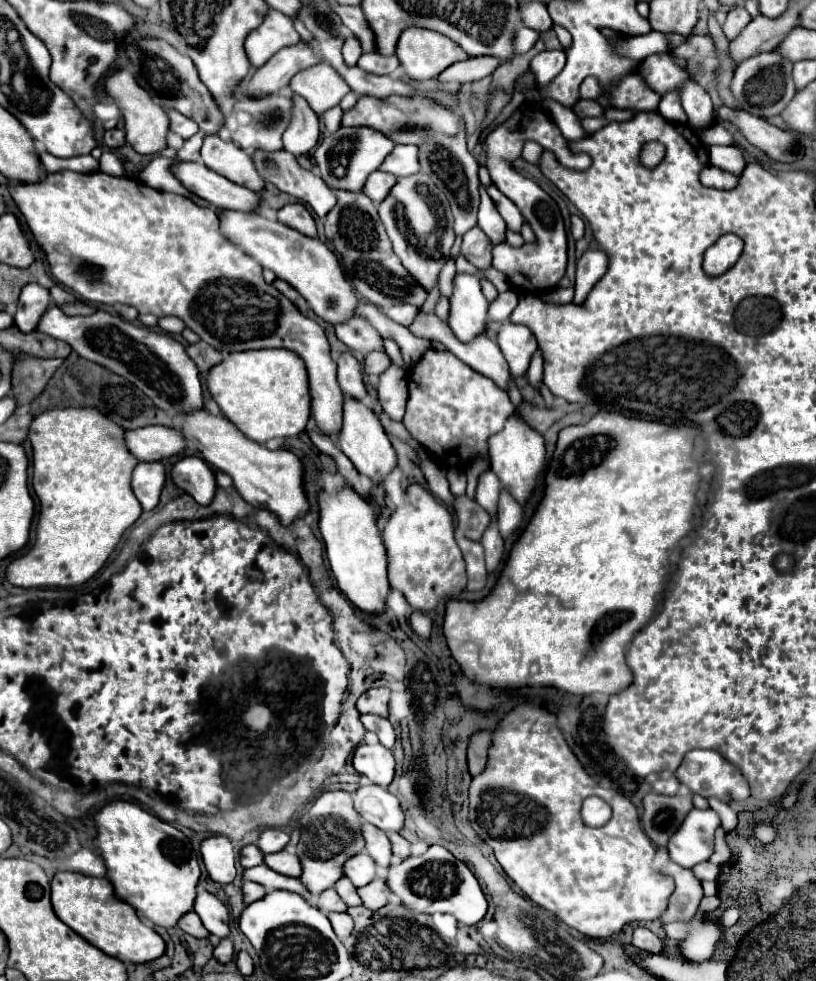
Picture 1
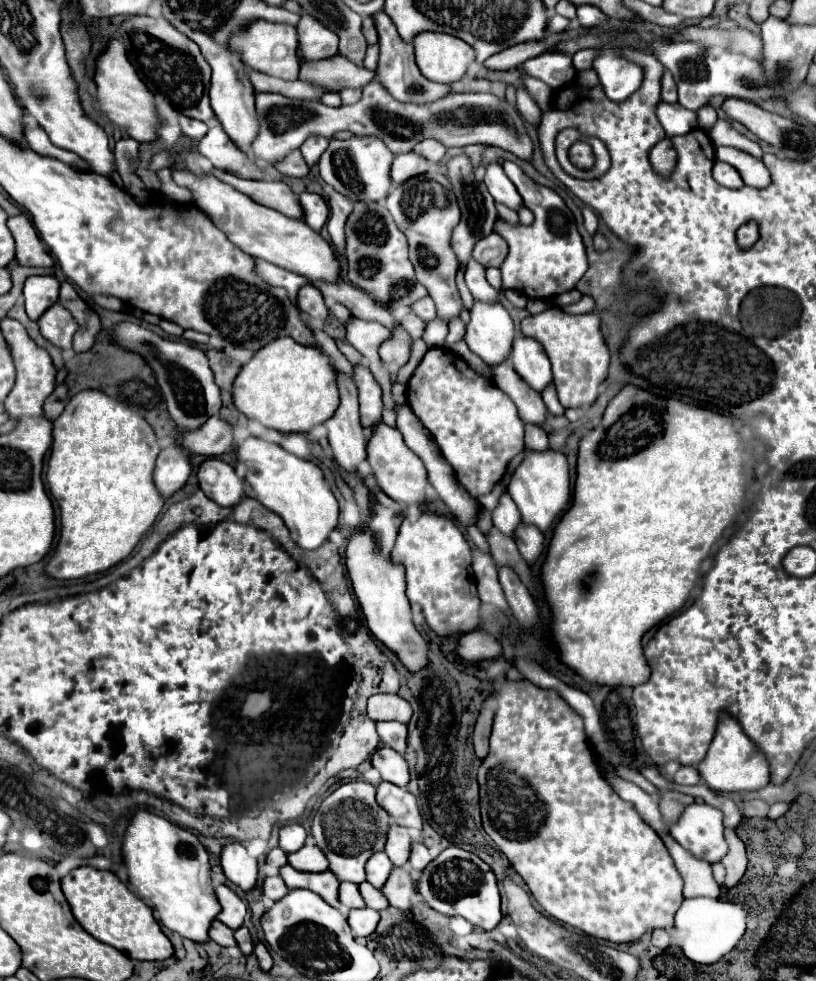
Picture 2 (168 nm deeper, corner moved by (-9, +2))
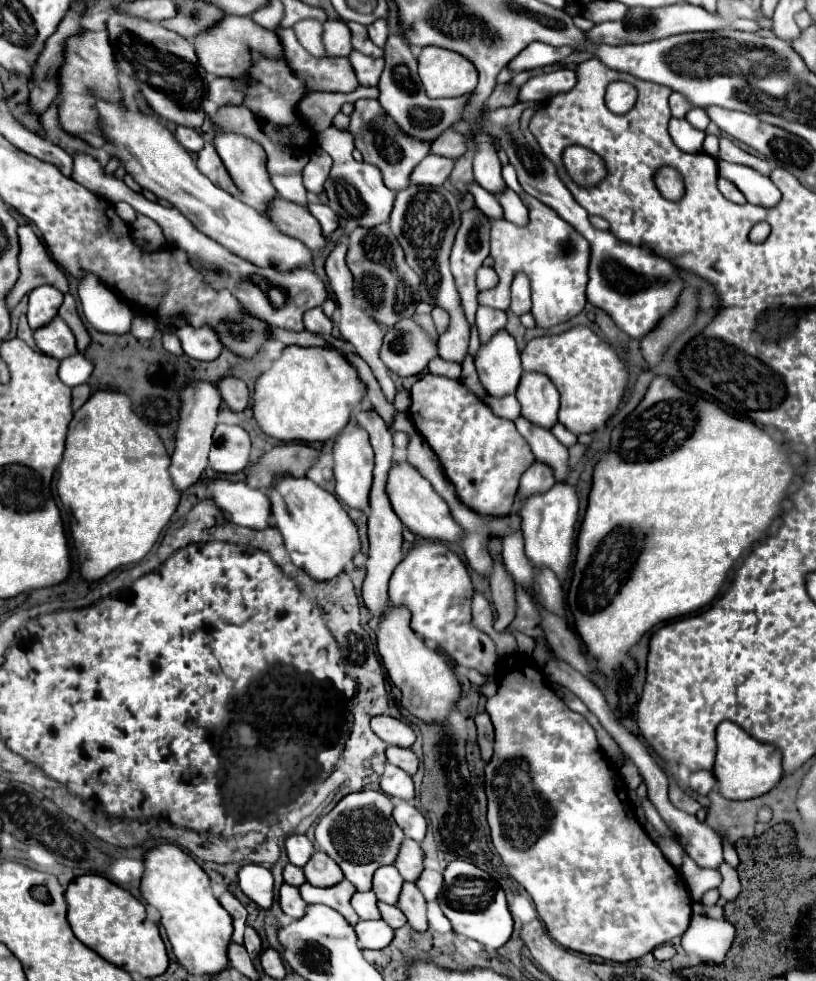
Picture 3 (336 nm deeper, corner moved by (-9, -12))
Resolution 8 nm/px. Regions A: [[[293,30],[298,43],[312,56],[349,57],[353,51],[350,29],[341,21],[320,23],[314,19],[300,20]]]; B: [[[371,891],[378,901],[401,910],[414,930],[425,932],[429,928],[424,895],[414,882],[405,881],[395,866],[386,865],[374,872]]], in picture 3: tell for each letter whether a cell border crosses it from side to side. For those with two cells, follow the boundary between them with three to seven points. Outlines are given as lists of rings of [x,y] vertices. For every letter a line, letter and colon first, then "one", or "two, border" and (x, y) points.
A: two, border (323, 23), (321, 43), (325, 55)
B: two, border (405, 881), (401, 885), (397, 902), (394, 904)

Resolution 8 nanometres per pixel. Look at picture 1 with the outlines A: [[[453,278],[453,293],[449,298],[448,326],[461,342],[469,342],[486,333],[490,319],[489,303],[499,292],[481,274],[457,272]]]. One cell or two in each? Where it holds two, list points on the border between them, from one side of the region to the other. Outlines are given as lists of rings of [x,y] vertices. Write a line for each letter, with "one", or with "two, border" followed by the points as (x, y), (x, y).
A: two, border (481, 276), (479, 280), (482, 294), (489, 302)

